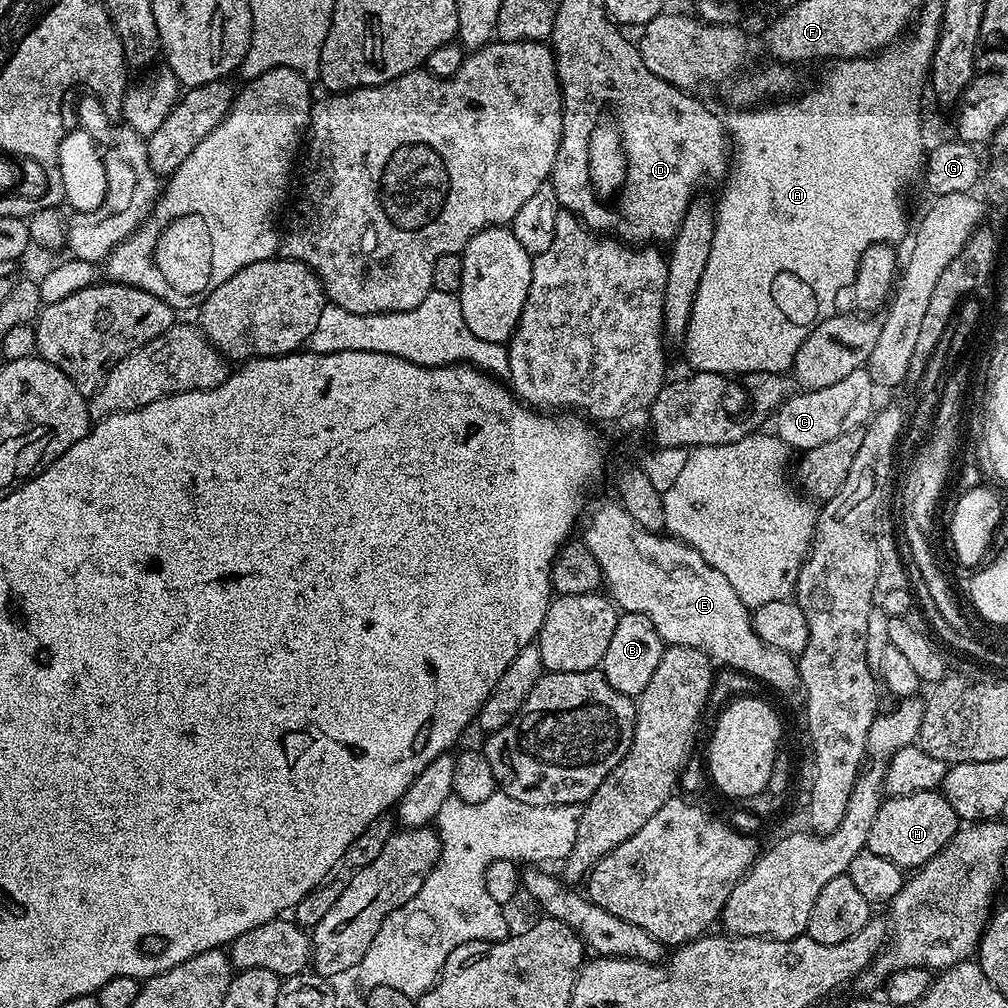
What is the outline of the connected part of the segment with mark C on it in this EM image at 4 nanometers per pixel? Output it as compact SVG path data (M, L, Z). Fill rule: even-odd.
M867 367L846 374L846 378L834 382L834 386L822 386L822 390L813 392L797 391L797 396L789 395L776 409L774 435L792 450L822 446L822 442L830 442L830 438L838 438L838 434L846 434L846 430L864 428L874 415L872 403L876 400L876 392L877 385L872 383Z

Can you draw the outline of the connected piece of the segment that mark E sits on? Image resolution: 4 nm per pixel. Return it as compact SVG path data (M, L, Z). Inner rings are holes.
M616 502L602 505L589 518L582 543L598 558L607 595L617 609L650 618L665 645L696 648L717 665L744 672L761 685L769 684L784 692L797 687L793 653L778 650L758 638L750 610L734 594L734 586L689 544L671 534L642 530Z

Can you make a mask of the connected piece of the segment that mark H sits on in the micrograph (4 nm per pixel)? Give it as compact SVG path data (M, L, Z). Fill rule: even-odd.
M939 791L919 792L905 796L888 796L874 814L874 822L870 826L867 851L879 854L882 858L894 862L902 870L919 870L926 862L930 862L955 837L962 827L962 821L957 816L954 806Z

